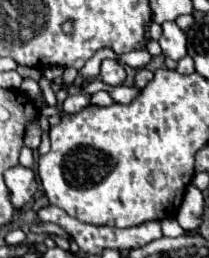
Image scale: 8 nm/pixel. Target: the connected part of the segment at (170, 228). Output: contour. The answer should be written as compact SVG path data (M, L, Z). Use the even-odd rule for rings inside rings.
M170 218L170 220L162 220L162 232L164 232L164 236L170 236L170 238L174 238L174 236L182 236L184 234L184 228L178 224L178 220L176 218Z

